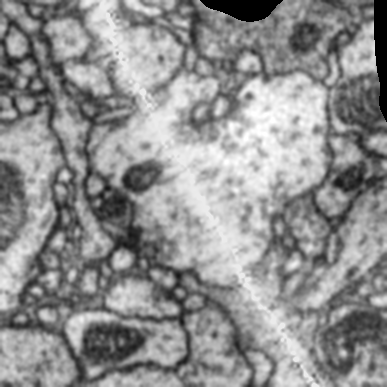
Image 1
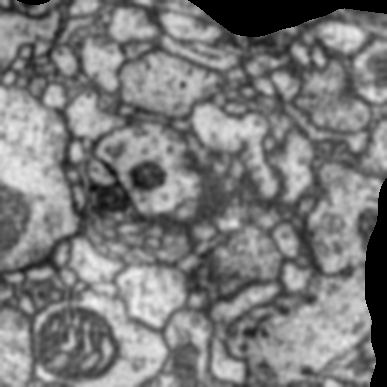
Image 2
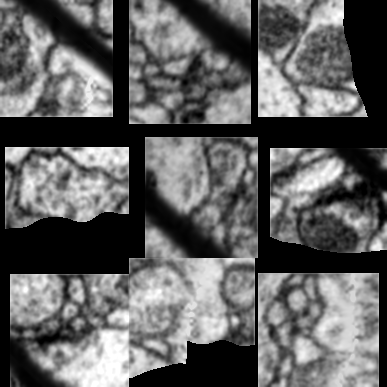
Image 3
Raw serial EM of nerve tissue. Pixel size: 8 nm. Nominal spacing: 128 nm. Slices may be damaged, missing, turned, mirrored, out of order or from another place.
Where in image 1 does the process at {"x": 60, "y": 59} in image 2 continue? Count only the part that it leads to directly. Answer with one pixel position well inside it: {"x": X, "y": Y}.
{"x": 18, "y": 46}

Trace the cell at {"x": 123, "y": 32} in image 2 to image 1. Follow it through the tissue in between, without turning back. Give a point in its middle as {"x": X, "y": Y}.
{"x": 67, "y": 41}

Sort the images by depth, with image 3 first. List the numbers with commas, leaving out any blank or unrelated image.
3, 1, 2

